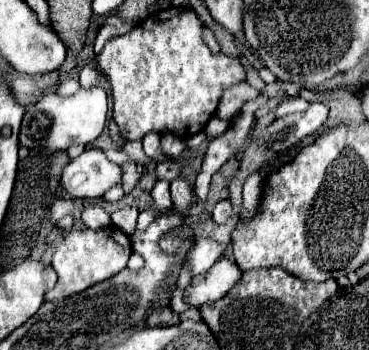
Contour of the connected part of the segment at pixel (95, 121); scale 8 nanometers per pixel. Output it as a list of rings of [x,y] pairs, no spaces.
[[[103,88],[79,90],[73,96],[59,96],[55,92],[45,94],[37,104],[27,106],[23,116],[19,144],[25,148],[49,148],[49,150],[67,150],[77,144],[91,144],[105,128],[107,120],[107,94]]]

